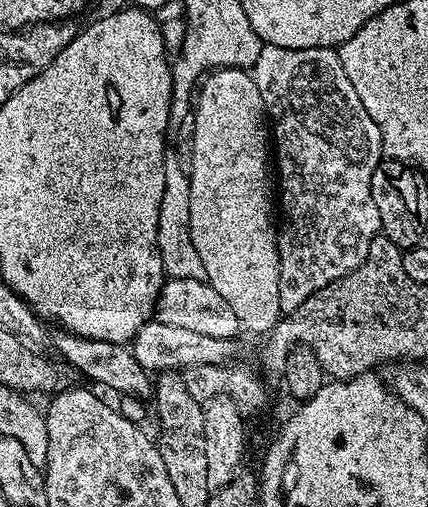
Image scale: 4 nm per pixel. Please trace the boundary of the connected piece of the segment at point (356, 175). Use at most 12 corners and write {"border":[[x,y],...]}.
{"border":[[332,47],[251,74],[280,187],[279,305],[354,271],[383,158]]}

